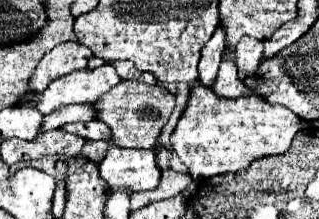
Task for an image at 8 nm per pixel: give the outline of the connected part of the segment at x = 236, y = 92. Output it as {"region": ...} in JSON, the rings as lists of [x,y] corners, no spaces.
{"region":[[[223,59],[221,67],[219,67],[219,75],[215,79],[215,83],[209,87],[215,95],[221,97],[243,97],[247,93],[255,93],[253,89],[245,87],[237,75],[237,67],[231,59]]]}

